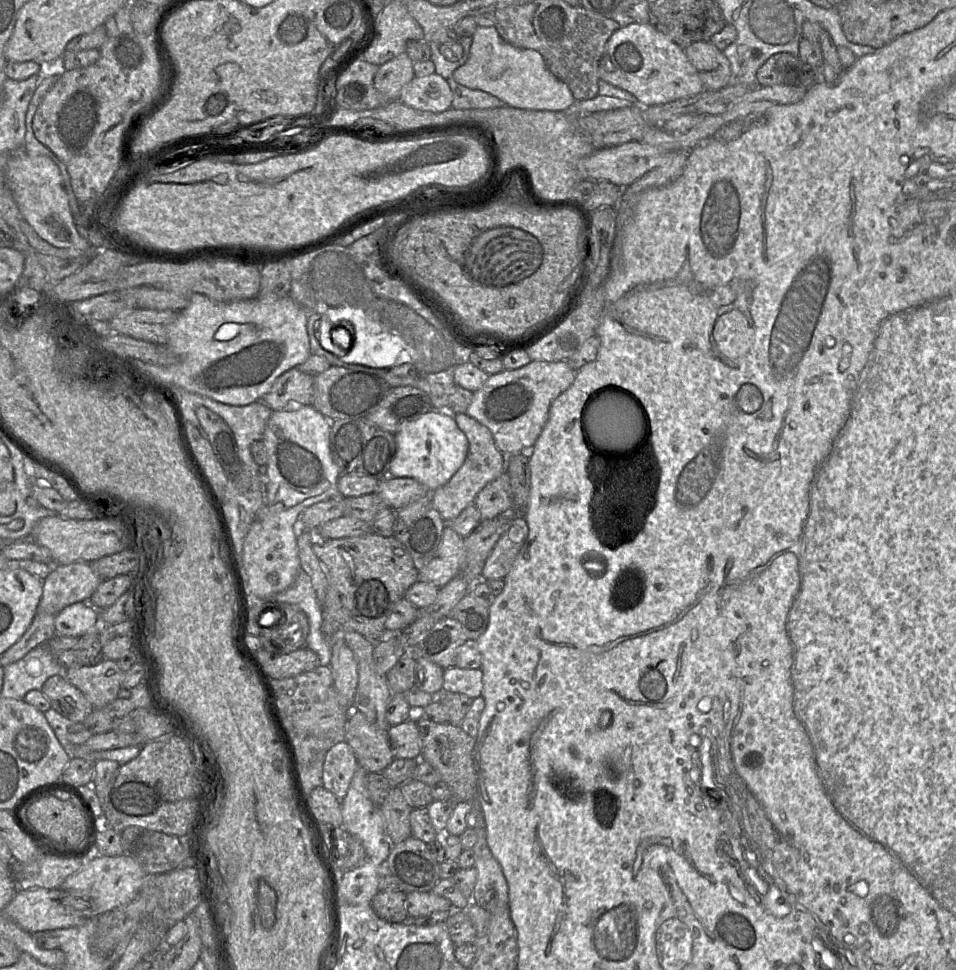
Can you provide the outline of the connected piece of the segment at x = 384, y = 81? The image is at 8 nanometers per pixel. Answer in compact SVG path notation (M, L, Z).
M406 52L379 66L374 76L374 87L388 101L399 101L402 88L414 77L414 62Z

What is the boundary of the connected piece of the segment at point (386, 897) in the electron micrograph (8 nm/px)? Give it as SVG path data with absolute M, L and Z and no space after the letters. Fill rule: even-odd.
M380 890L370 905L376 915L389 923L403 923L409 920L407 893L402 890Z

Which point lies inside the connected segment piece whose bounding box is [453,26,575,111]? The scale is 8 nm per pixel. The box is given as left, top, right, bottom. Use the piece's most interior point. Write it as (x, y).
(519, 77)

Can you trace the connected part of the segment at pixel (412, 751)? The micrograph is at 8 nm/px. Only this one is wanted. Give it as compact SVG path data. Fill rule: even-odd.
M415 716L388 728L388 736L395 758L421 759L421 741Z

